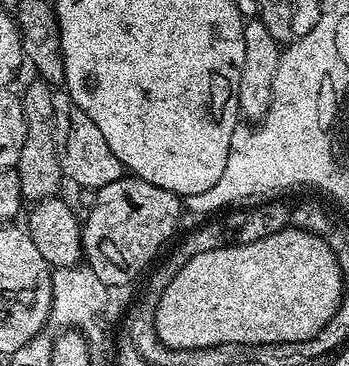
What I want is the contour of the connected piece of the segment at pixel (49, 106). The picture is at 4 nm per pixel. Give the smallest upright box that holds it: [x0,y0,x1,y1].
[16,78,63,202]

